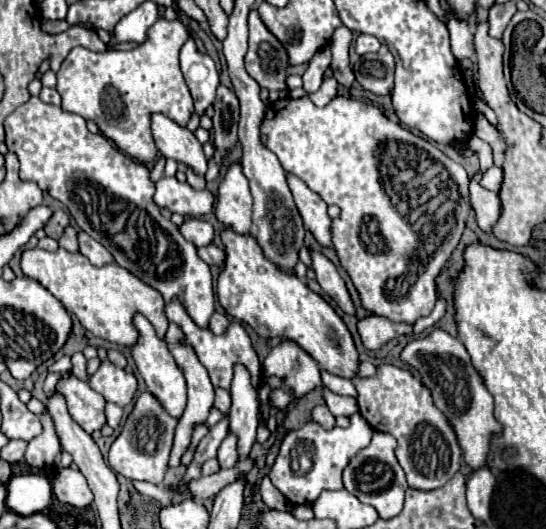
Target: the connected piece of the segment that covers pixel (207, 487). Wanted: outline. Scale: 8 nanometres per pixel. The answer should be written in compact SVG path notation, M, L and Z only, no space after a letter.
M250 459L240 461L240 463L236 463L232 469L220 469L220 471L214 473L214 475L188 481L188 483L186 483L186 489L190 491L190 497L194 497L194 499L198 499L198 501L210 499L210 497L214 497L224 485L230 485L232 481L236 481L236 477L246 475L246 473L250 471L250 467L252 467L252 461L250 461Z

